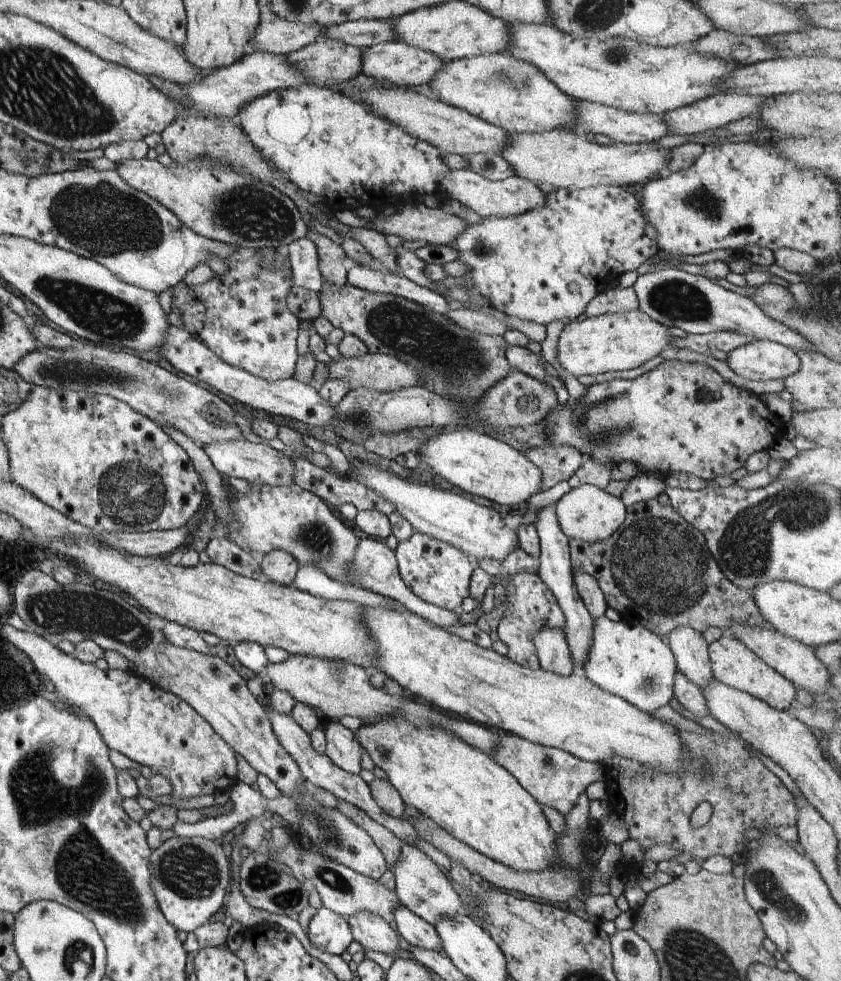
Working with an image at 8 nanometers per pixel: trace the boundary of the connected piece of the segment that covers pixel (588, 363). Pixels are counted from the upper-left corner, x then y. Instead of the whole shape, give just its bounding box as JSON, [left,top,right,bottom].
[558,308,672,378]

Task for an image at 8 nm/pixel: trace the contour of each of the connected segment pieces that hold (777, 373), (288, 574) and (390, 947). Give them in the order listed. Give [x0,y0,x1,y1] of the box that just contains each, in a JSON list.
[[726,339,801,381],[260,550,299,585],[346,911,399,955]]

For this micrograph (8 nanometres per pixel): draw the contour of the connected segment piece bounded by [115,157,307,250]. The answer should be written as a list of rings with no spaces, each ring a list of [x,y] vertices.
[[[147,157],[140,160],[126,159],[116,166],[115,171],[126,184],[163,204],[192,232],[213,241],[222,241],[238,248],[279,250],[285,249],[292,241],[307,236],[307,224],[302,221],[301,212],[293,200],[259,178],[208,164],[177,164],[174,167],[166,167],[159,161],[151,161]]]

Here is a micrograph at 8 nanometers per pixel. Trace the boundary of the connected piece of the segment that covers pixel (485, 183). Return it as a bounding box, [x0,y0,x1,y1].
[444,168,545,218]

